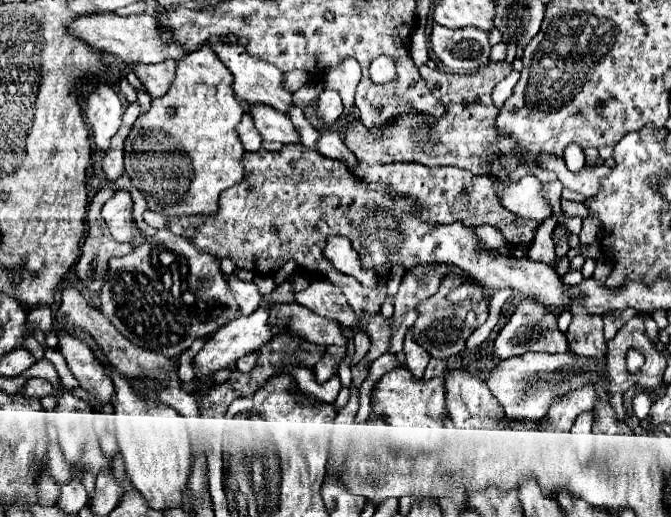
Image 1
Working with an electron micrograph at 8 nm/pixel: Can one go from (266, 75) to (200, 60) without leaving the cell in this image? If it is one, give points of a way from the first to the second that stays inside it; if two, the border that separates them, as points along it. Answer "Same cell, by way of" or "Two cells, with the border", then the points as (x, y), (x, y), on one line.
Two cells, with the border (209, 44), (218, 55), (218, 58), (222, 60), (226, 68), (232, 73), (234, 92), (245, 105)

